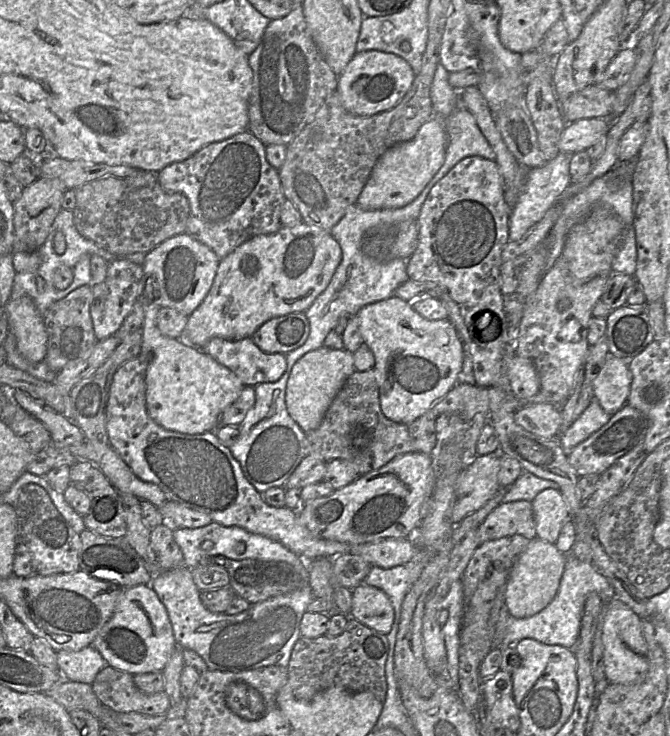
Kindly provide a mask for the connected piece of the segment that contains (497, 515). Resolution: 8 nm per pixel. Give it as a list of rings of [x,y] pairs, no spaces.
[[[526,500],[501,502],[477,527],[480,544],[514,534],[529,540],[537,537],[532,503]]]

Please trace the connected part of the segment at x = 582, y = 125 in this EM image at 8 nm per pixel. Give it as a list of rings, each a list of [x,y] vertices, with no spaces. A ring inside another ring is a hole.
[[[587,118],[567,123],[559,141],[560,152],[585,151],[598,141],[603,141],[610,127],[604,118]]]

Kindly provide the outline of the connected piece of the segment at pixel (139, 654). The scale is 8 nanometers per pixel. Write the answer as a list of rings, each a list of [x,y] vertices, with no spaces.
[[[149,585],[123,588],[114,613],[92,645],[109,666],[132,675],[163,671],[177,647],[167,609]]]

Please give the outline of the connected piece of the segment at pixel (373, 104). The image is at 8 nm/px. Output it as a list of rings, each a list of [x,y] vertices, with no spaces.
[[[368,50],[353,56],[338,77],[336,92],[348,112],[368,117],[393,108],[406,95],[416,76],[403,58],[391,53]]]

